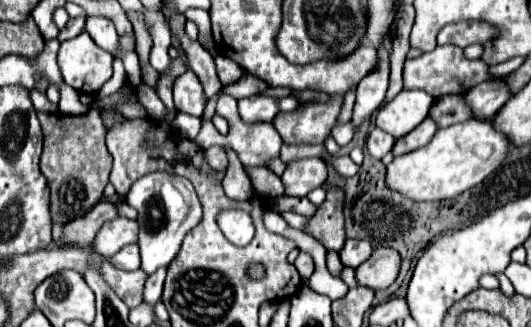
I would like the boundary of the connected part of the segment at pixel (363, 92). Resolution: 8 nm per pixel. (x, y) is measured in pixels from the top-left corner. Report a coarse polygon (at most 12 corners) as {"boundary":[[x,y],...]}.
{"boundary":[[390,46],[376,48],[376,68],[358,84],[352,122],[356,128],[384,102]]}

